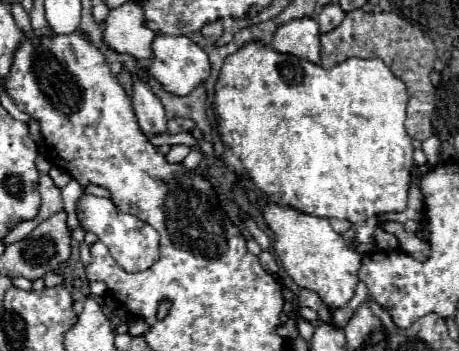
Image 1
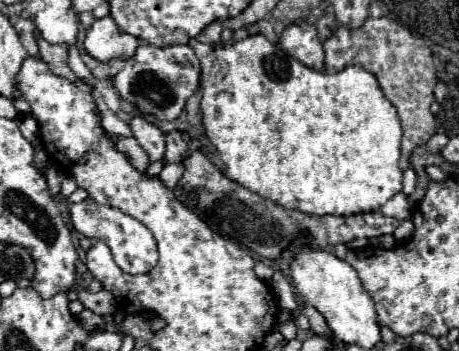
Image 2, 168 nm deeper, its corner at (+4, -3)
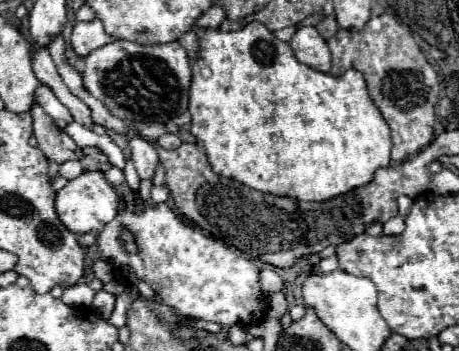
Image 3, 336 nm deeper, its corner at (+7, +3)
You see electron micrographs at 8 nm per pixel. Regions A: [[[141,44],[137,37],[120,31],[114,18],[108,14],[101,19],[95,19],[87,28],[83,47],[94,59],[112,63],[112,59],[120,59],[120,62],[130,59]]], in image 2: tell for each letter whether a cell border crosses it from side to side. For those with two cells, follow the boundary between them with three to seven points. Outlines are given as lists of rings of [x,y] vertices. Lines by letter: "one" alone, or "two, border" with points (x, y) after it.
A: one

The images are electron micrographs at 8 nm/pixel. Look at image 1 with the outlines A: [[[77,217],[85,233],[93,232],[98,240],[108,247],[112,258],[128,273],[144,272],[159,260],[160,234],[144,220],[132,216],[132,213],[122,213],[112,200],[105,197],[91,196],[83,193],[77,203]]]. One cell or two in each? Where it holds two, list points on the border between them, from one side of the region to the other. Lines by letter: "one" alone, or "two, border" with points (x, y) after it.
A: one

